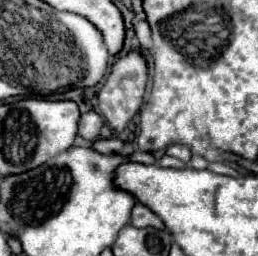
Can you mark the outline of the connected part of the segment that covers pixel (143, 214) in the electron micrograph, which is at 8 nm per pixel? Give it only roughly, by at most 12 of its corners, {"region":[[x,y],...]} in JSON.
{"region":[[137,202],[131,224],[135,228],[165,228],[155,212]]}

